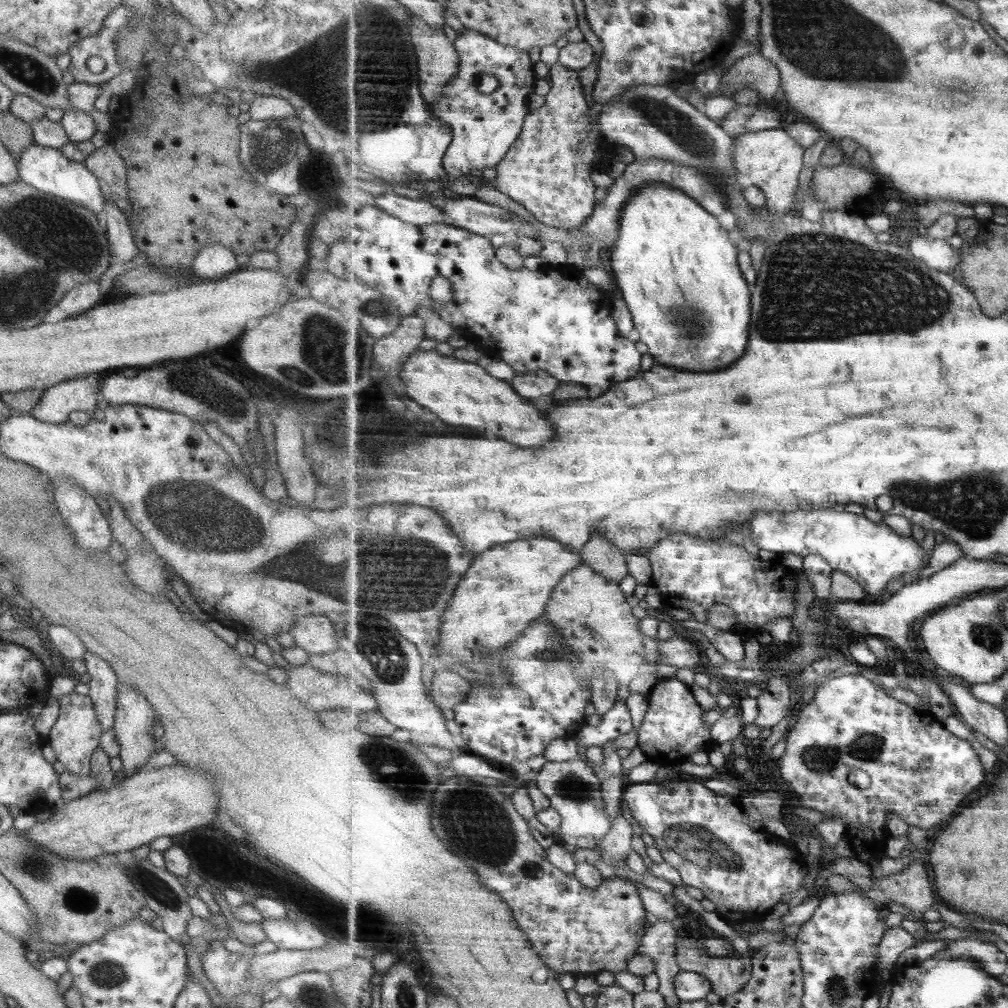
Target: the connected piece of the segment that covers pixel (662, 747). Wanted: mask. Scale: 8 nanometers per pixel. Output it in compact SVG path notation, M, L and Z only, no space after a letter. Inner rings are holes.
M680 680L660 681L651 693L648 710L645 721L637 730L638 745L649 760L660 766L675 766L688 760L699 748L709 750L717 744L712 730L708 729L707 712L696 702L691 688Z

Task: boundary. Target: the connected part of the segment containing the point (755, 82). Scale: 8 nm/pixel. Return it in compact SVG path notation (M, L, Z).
M760 52L737 61L722 77L720 94L734 98L746 85L761 92L764 101L774 101L782 88L782 71Z

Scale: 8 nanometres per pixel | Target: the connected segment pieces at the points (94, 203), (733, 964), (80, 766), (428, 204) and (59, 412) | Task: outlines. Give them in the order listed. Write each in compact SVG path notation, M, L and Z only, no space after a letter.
M32 143L27 146L17 160L18 174L20 180L25 184L32 186L46 194L66 198L70 202L76 202L80 206L90 208L90 212L101 212L105 204L102 189L96 176L86 168L83 162L70 160L62 154L57 148L43 147L39 144Z
M678 936L678 963L683 970L707 976L714 984L715 993L723 1000L742 992L753 979L754 952L743 956L714 957L705 945L705 941Z
M70 692L58 699L60 714L52 731L47 737L47 743L55 750L57 760L64 764L66 771L79 774L82 778L89 777L91 758L101 743L103 734L100 721L96 717L96 708L90 696L80 696Z
M390 192L390 194L380 196L378 200L374 198L370 201L374 201L378 208L382 208L385 212L401 218L404 222L411 222L418 226L444 223L448 220L446 213L438 204L434 204L432 200L424 198L412 200L412 198L406 198L406 196Z
M90 374L47 388L30 414L35 419L58 424L68 421L69 414L77 410L94 413L104 376Z

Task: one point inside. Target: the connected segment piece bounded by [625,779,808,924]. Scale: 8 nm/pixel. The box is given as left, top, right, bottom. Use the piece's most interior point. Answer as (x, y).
(746, 872)

